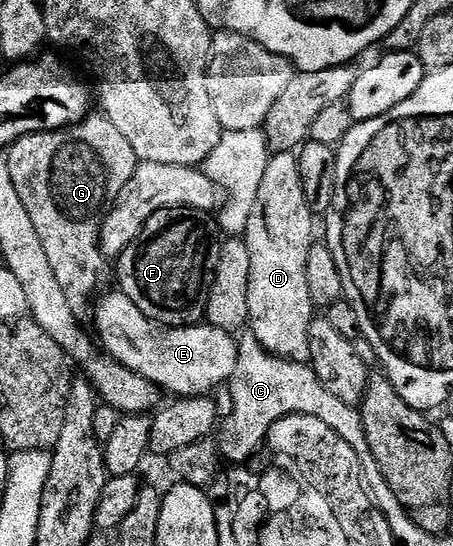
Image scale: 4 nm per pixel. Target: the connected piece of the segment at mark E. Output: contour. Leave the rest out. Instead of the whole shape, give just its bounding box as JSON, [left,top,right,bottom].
[96,289,240,397]

